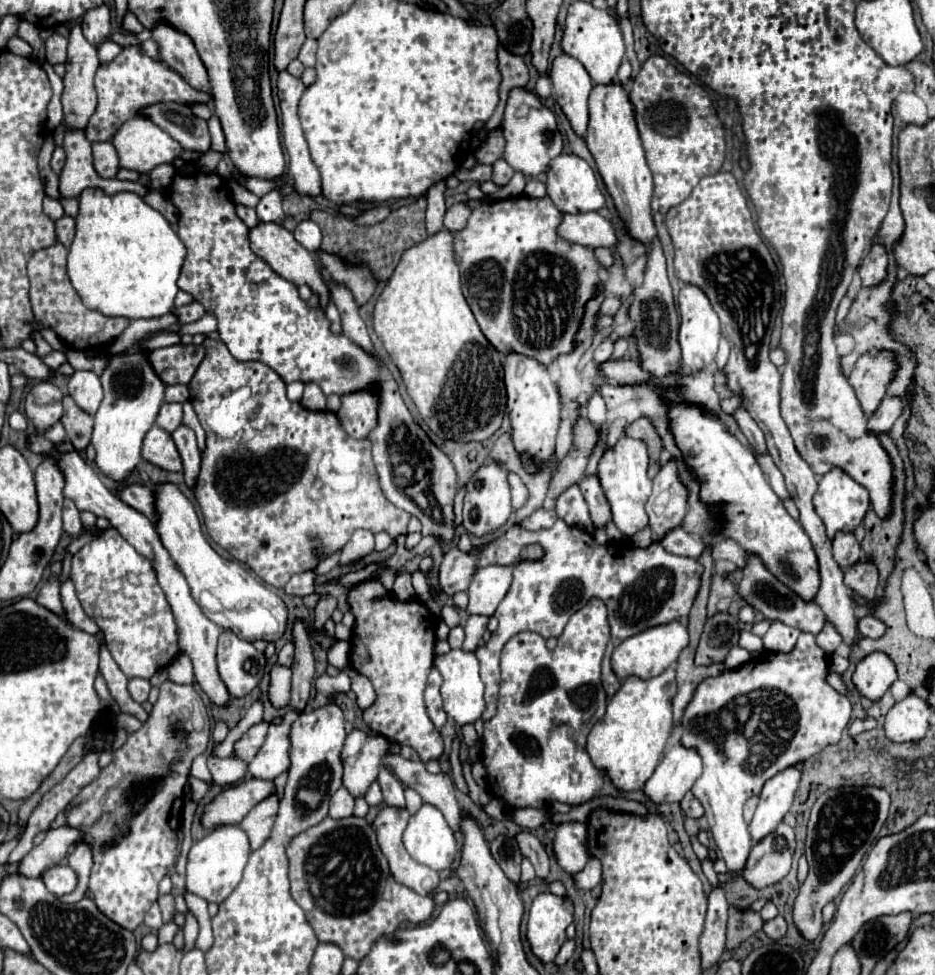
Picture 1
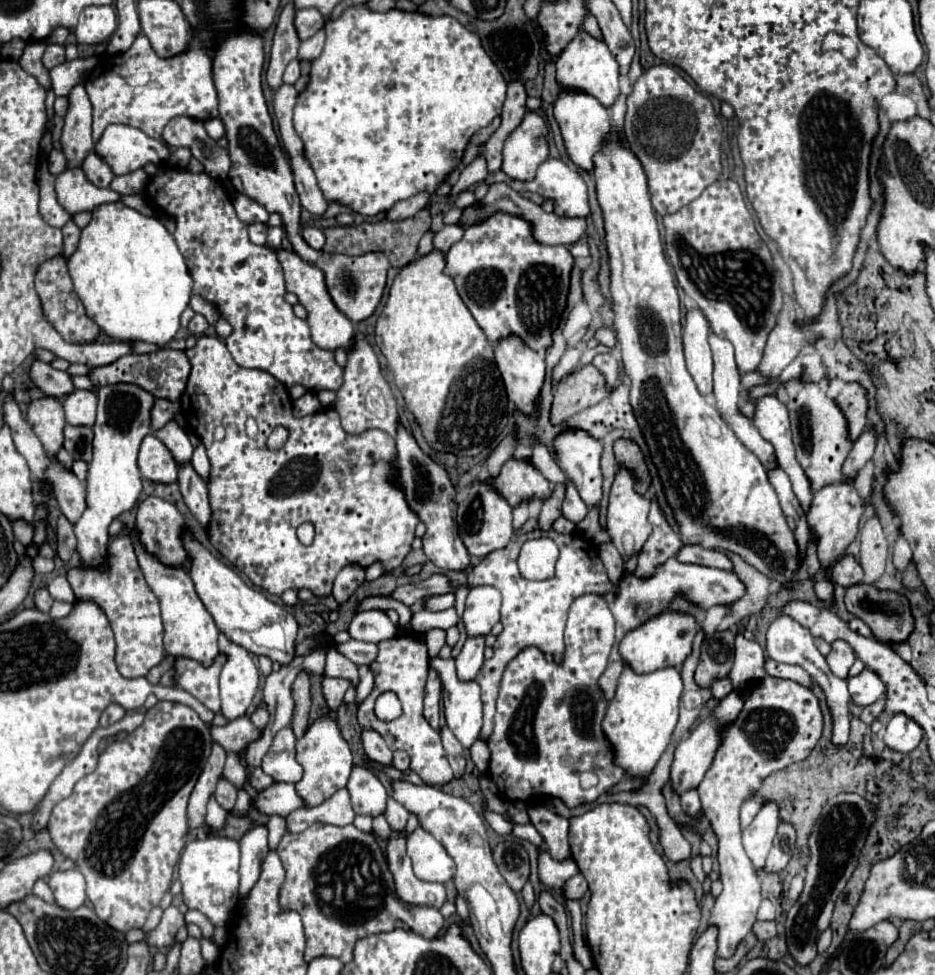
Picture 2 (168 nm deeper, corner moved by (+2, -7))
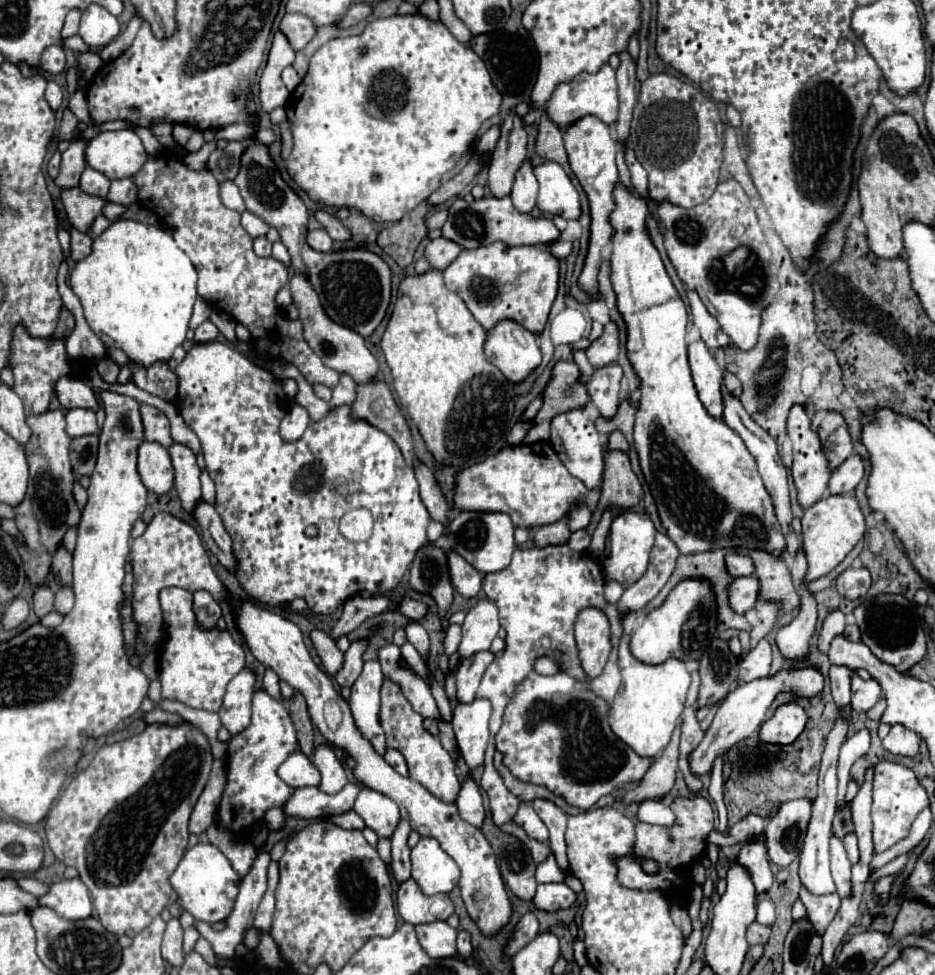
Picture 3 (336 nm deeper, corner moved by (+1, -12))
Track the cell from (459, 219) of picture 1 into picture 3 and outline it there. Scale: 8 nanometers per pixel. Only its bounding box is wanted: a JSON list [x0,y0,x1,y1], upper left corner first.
[424,239,462,271]

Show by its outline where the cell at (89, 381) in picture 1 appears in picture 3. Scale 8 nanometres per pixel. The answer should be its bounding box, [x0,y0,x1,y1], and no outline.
[66,409,98,439]

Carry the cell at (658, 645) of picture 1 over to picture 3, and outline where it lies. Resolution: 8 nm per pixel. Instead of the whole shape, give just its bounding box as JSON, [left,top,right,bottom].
[630,579,718,663]

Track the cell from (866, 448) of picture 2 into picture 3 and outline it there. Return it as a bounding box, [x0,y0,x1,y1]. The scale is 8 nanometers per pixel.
[828,455,864,495]

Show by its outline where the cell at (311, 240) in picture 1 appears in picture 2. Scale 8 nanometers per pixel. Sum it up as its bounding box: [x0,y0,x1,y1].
[301,226,325,250]

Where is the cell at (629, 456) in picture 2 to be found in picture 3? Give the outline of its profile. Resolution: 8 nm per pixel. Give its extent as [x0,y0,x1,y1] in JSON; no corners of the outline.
[586,451,642,533]

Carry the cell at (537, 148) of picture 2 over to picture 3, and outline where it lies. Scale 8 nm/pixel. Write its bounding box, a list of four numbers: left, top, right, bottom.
[512,161,538,215]

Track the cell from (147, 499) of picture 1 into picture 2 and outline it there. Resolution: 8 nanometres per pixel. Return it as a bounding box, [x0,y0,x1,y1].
[137,496,187,566]

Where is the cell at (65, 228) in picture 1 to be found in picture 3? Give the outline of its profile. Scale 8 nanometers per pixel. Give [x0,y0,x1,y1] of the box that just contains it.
[70,229,92,261]

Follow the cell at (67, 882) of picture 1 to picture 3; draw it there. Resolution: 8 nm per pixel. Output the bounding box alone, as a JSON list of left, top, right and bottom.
[38,879,92,921]

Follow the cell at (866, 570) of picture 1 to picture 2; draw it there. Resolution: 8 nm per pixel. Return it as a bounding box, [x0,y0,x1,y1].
[845,584,913,642]

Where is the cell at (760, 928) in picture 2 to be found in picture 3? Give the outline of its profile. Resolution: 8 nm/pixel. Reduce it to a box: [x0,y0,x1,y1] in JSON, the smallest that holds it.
[746,921,770,945]

